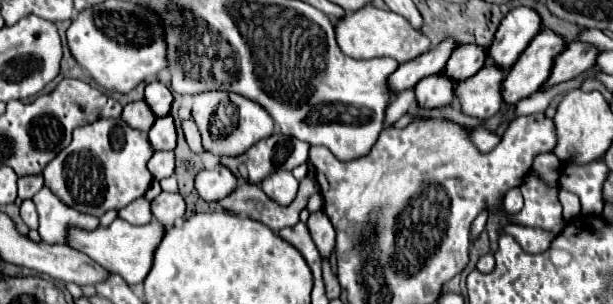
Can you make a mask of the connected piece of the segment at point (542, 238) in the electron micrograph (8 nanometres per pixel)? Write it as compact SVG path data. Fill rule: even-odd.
M505 224L501 228L501 234L511 234L521 244L521 248L529 254L541 254L549 250L551 240L555 238L551 232L537 230L537 228L525 228L521 224Z

